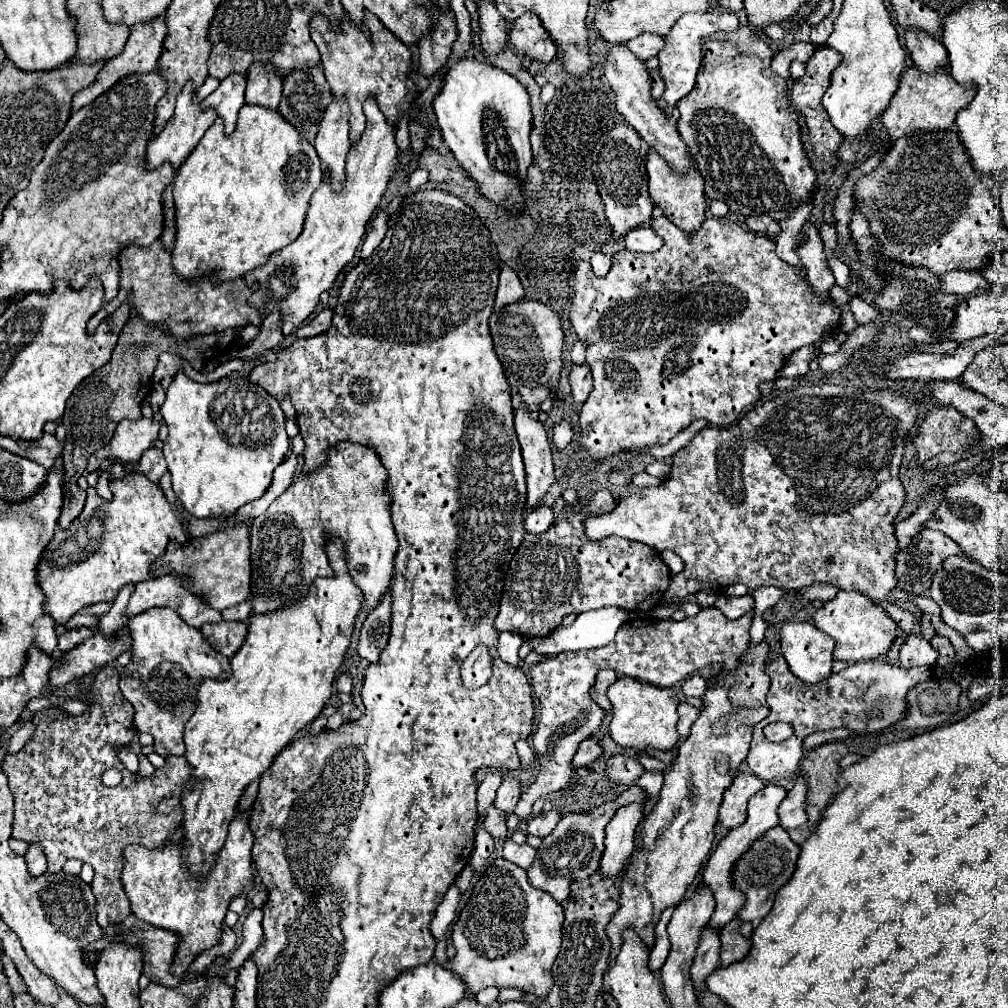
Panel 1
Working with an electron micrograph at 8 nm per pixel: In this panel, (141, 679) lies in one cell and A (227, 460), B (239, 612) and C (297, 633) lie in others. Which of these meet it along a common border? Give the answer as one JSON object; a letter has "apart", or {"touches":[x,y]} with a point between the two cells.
{"A":"apart","B":"apart","C":{"touches":[197,699]}}

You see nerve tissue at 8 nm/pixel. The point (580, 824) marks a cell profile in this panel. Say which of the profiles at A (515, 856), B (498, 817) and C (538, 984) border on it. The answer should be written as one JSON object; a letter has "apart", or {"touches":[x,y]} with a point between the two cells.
{"A":{"touches":[533,859]},"B":"apart","C":{"touches":[540,888]}}

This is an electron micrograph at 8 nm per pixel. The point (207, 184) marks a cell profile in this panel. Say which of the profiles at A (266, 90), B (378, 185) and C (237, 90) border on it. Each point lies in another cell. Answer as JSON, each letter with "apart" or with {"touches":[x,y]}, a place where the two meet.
{"A":{"touches":[262,105]},"B":{"touches":[301,229]},"C":{"touches":[235,125]}}

